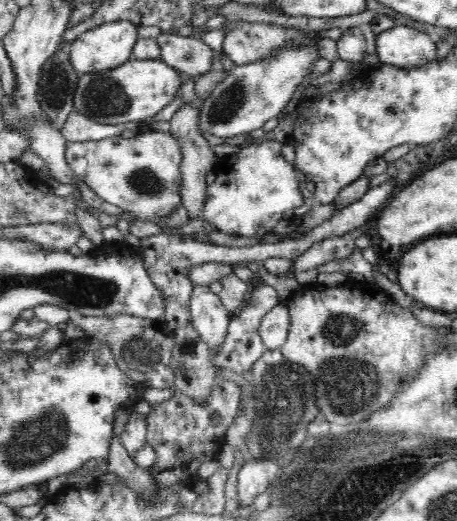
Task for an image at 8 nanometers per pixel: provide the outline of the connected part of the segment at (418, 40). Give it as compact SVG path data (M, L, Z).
M395 25L376 36L376 54L381 64L408 69L436 58L436 38L419 28Z

